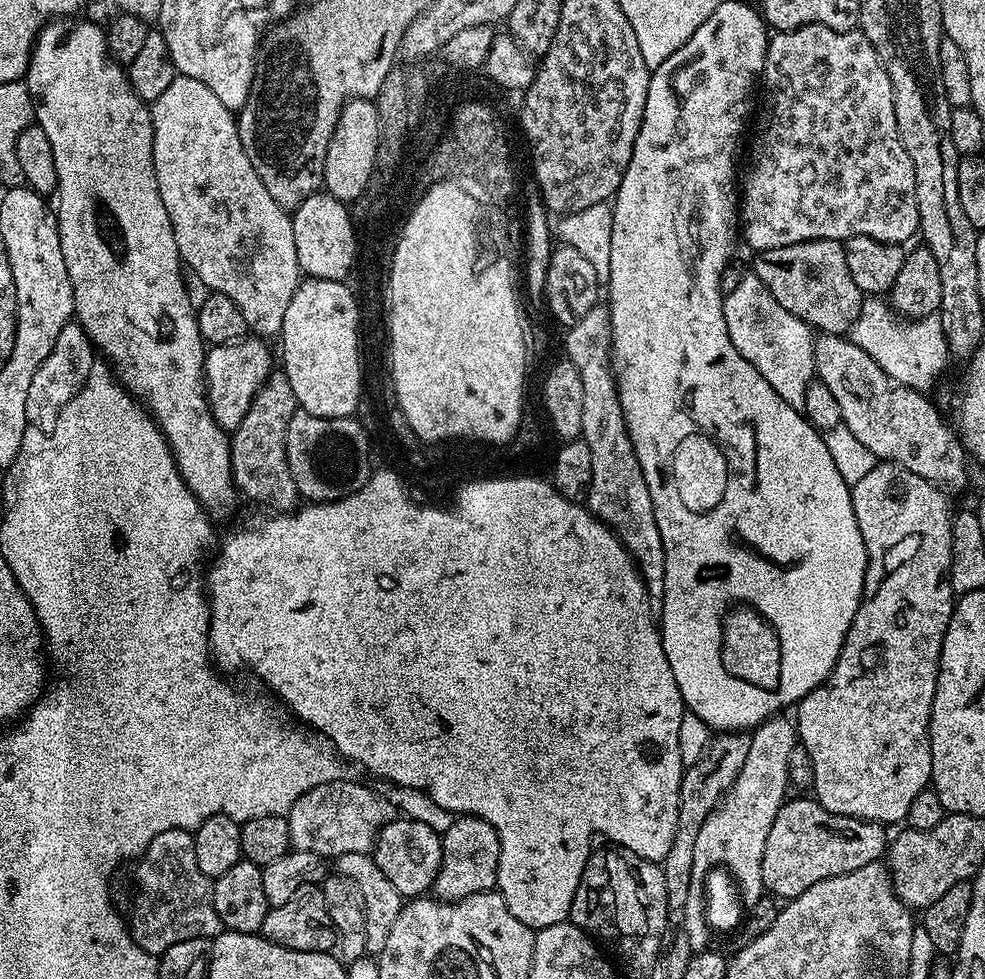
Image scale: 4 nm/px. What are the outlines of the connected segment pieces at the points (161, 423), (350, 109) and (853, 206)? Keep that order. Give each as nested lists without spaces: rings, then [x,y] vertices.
[[[57,18],[46,24],[36,37],[36,45],[32,47],[32,57],[28,63],[26,73],[26,87],[34,97],[35,103],[44,113],[38,116],[39,127],[46,130],[50,138],[52,153],[54,154],[56,173],[58,174],[58,197],[60,201],[54,204],[56,225],[60,231],[60,245],[62,258],[66,258],[66,270],[70,274],[72,293],[74,294],[75,319],[84,328],[84,333],[91,338],[93,345],[105,352],[107,363],[114,369],[114,375],[145,408],[155,420],[166,442],[172,447],[172,457],[176,460],[178,470],[186,482],[186,486],[209,513],[228,512],[236,504],[238,489],[232,479],[232,445],[229,433],[221,428],[220,423],[212,417],[212,410],[208,407],[208,393],[204,387],[204,353],[206,341],[200,332],[196,321],[197,305],[192,304],[188,297],[188,288],[184,285],[184,272],[180,251],[174,238],[174,230],[170,226],[170,218],[166,206],[160,197],[158,178],[152,161],[152,113],[149,105],[133,92],[128,84],[125,69],[117,64],[108,53],[108,43],[104,37],[105,29],[88,20],[80,18]]]
[[[352,98],[345,103],[343,111],[340,112],[340,120],[336,124],[322,169],[323,187],[327,195],[333,196],[335,200],[348,196],[354,202],[357,192],[364,187],[369,168],[380,156],[382,143],[377,139],[380,120],[377,105],[372,104],[375,103],[368,98]]]
[[[805,24],[802,28],[780,30],[769,39],[768,53],[764,59],[762,88],[764,84],[764,121],[760,124],[760,133],[756,136],[756,145],[752,148],[752,157],[748,160],[748,173],[742,176],[742,199],[738,204],[738,220],[742,225],[742,240],[759,254],[766,250],[778,250],[778,246],[790,246],[807,240],[846,241],[855,236],[865,236],[881,240],[884,244],[903,245],[904,240],[914,237],[920,231],[918,198],[916,197],[916,179],[914,162],[902,146],[898,122],[894,114],[894,94],[890,78],[874,50],[874,46],[864,37],[863,31],[836,32],[821,24]]]

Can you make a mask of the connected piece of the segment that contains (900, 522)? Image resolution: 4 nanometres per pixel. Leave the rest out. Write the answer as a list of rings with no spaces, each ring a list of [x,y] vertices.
[[[891,462],[877,463],[874,470],[870,470],[870,474],[866,474],[866,478],[862,478],[862,482],[851,485],[852,501],[854,502],[854,518],[858,518],[858,530],[862,530],[862,542],[866,546],[866,554],[868,555],[868,569],[866,570],[866,578],[864,579],[864,599],[861,600],[858,606],[858,614],[854,614],[854,622],[850,626],[850,630],[846,634],[846,642],[840,651],[838,662],[834,666],[831,676],[819,684],[809,696],[805,696],[799,704],[795,705],[794,723],[796,725],[796,734],[799,743],[810,754],[810,762],[814,762],[814,782],[812,783],[811,791],[814,793],[814,799],[819,802],[826,810],[830,810],[839,816],[853,816],[855,820],[870,820],[874,824],[883,824],[891,826],[899,822],[907,821],[908,811],[914,802],[914,798],[918,798],[918,794],[923,788],[929,787],[932,779],[932,743],[930,742],[930,734],[928,727],[930,726],[930,714],[932,713],[932,703],[934,702],[934,694],[936,693],[936,675],[940,669],[940,651],[942,650],[942,642],[946,638],[946,630],[950,626],[950,618],[952,617],[952,609],[954,607],[954,593],[952,591],[952,582],[950,573],[952,570],[952,517],[954,515],[954,507],[948,501],[949,493],[945,491],[939,484],[932,484],[926,478],[918,478],[918,474],[913,472],[905,472],[898,464]]]

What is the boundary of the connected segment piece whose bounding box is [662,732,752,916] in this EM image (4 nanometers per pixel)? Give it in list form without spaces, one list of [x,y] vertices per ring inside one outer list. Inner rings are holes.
[[[746,732],[719,733],[714,736],[704,756],[685,769],[680,787],[679,820],[676,827],[674,842],[671,843],[669,854],[662,862],[666,878],[668,911],[678,916],[683,913],[689,884],[692,881],[694,843],[698,838],[706,817],[713,812],[723,800],[724,793],[733,785],[734,779],[742,770],[746,757],[750,752],[751,735]]]

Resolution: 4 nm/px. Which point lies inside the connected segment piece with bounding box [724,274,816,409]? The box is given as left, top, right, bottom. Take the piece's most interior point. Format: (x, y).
(781, 346)

